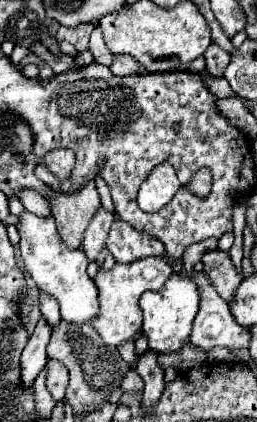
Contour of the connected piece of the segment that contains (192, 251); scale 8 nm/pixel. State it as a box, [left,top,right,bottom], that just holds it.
[183,238,218,275]

